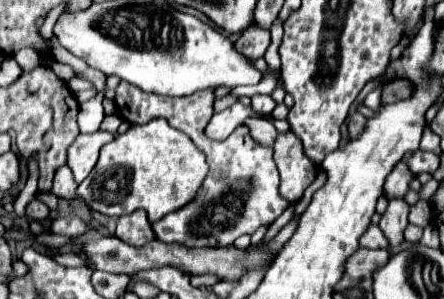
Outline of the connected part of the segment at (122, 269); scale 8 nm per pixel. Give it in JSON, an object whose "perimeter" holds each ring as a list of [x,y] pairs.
{"perimeter":[[[105,236],[99,240],[87,240],[83,242],[85,250],[89,250],[89,254],[93,254],[93,264],[97,270],[105,270],[105,272],[115,272],[115,274],[135,274],[137,270],[143,268],[161,268],[161,266],[175,266],[181,272],[189,274],[189,276],[197,276],[197,274],[215,274],[219,280],[239,280],[243,278],[247,272],[251,270],[259,270],[267,264],[271,264],[275,260],[275,254],[267,250],[267,244],[257,244],[257,246],[247,246],[247,248],[235,248],[235,246],[205,246],[205,248],[189,248],[183,244],[167,244],[161,240],[153,240],[149,242],[149,246],[129,246],[125,244],[121,238],[117,236]]]}

